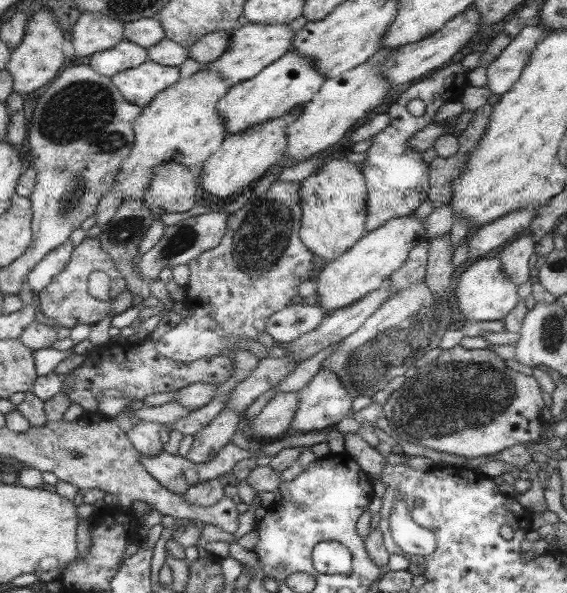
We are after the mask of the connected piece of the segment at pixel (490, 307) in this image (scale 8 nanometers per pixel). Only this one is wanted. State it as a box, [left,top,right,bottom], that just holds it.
[454,257,519,321]

